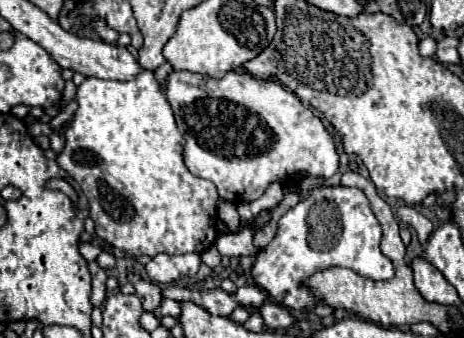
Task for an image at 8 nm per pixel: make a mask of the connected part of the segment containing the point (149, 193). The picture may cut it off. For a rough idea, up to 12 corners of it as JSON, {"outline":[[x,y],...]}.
{"outline":[[153,72],[85,78],[57,162],[95,234],[203,254],[217,188]]}

